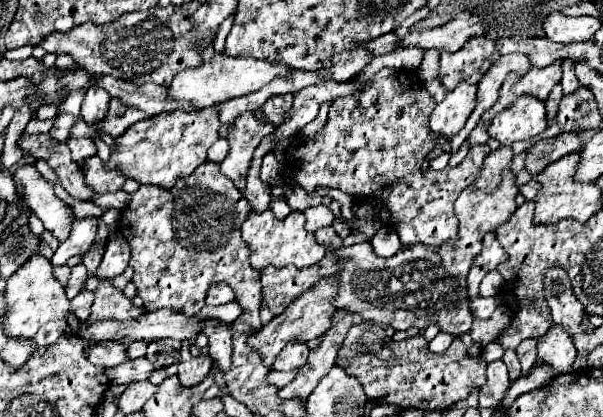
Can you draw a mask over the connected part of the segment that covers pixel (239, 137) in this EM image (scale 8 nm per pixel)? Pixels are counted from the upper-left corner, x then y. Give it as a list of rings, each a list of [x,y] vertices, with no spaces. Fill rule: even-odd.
[[[244,113],[234,121],[232,131],[228,133],[229,152],[220,163],[222,173],[230,177],[240,191],[245,191],[246,175],[253,158],[253,153],[262,137],[270,135],[274,127],[256,119],[252,113]]]

